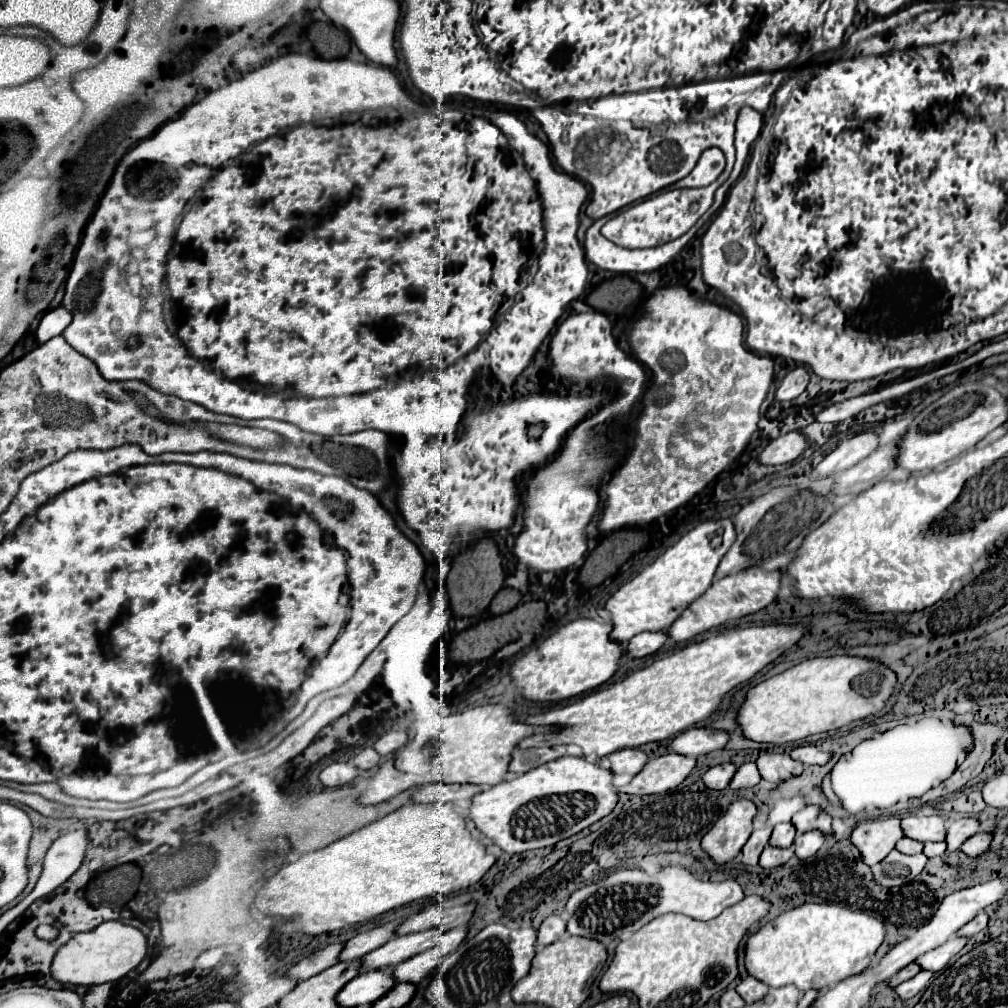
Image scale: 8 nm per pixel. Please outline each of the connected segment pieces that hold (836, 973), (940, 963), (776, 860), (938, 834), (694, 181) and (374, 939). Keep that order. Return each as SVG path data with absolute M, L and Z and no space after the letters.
M802 904L770 920L748 938L746 970L770 988L792 984L800 992L826 990L864 972L884 936L884 922L866 912L838 904Z
M954 936L954 938L950 938L948 942L944 942L942 946L938 946L938 948L934 948L934 950L928 950L926 954L922 954L916 962L918 962L922 968L930 968L930 970L934 970L934 972L940 972L940 970L948 968L950 960L966 946L966 942L968 942L968 938L964 938L964 936Z
M766 846L762 850L762 856L760 856L760 866L762 868L776 868L776 866L782 866L784 862L788 862L788 858L792 856L792 850L784 850L784 848L774 848L774 846Z
M906 816L902 818L902 830L908 838L920 842L942 842L946 838L946 822L942 816Z
M708 148L708 150L702 152L698 164L694 166L694 170L686 178L682 178L680 182L676 182L657 192L657 194L674 188L702 188L702 186L708 186L720 176L722 170L724 170L724 154L720 154L720 148Z
M398 922L382 924L382 926L376 926L376 928L368 930L368 932L356 934L354 938L350 938L350 940L344 944L338 960L340 960L340 962L356 960L356 958L362 958L364 954L376 950L378 946L386 944L386 942L392 938L392 934L394 934L394 924L398 924Z

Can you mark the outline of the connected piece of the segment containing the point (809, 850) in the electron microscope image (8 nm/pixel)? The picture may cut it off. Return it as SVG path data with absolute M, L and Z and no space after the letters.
M810 830L810 832L806 832L806 834L798 834L796 840L794 840L796 856L802 858L802 860L814 856L814 854L818 852L818 848L822 846L822 842L824 842L822 832L814 832L814 830Z

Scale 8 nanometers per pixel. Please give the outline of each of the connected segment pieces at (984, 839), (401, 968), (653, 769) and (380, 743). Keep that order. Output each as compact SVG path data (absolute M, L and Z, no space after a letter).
M978 832L978 834L970 836L970 838L962 844L960 850L962 850L966 856L970 856L970 858L978 858L978 856L982 856L984 852L990 850L990 844L992 844L992 834L988 834L988 832Z
M432 948L426 952L420 952L412 956L410 960L398 964L392 968L392 976L396 982L410 982L410 984L420 984L426 976L430 976L442 960L442 950Z
M668 752L664 756L658 756L654 760L648 760L648 764L634 776L632 782L620 788L620 792L626 794L664 794L670 790L676 790L680 782L694 770L696 758L682 756L676 752Z
M398 730L398 732L388 732L388 734L384 734L382 738L376 740L374 748L376 748L382 756L386 756L386 754L392 754L394 750L402 748L402 746L406 744L406 740L408 740L408 736L406 736L406 732L402 732L402 730Z

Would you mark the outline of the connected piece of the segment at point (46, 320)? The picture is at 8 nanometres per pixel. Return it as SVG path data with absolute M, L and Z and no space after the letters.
M54 308L54 310L48 310L36 330L36 338L40 344L44 344L46 340L52 340L54 336L60 336L66 326L72 322L72 316L66 308Z

